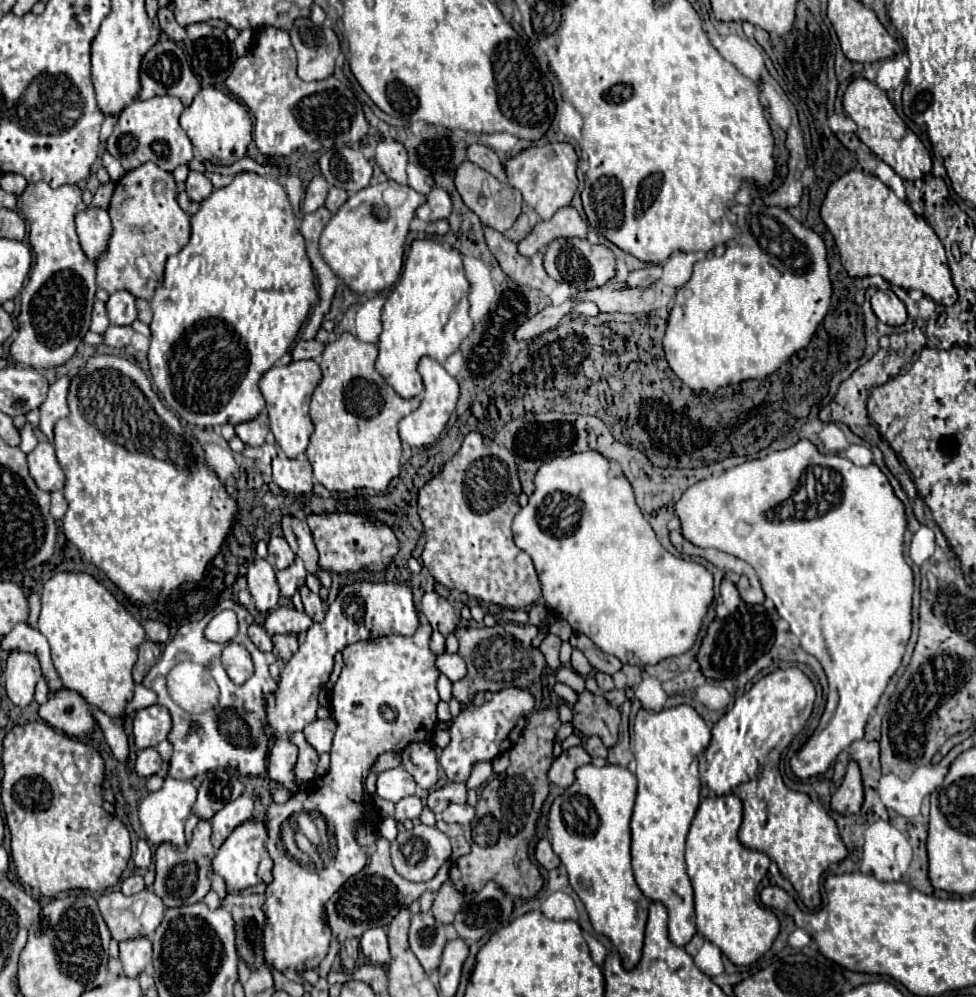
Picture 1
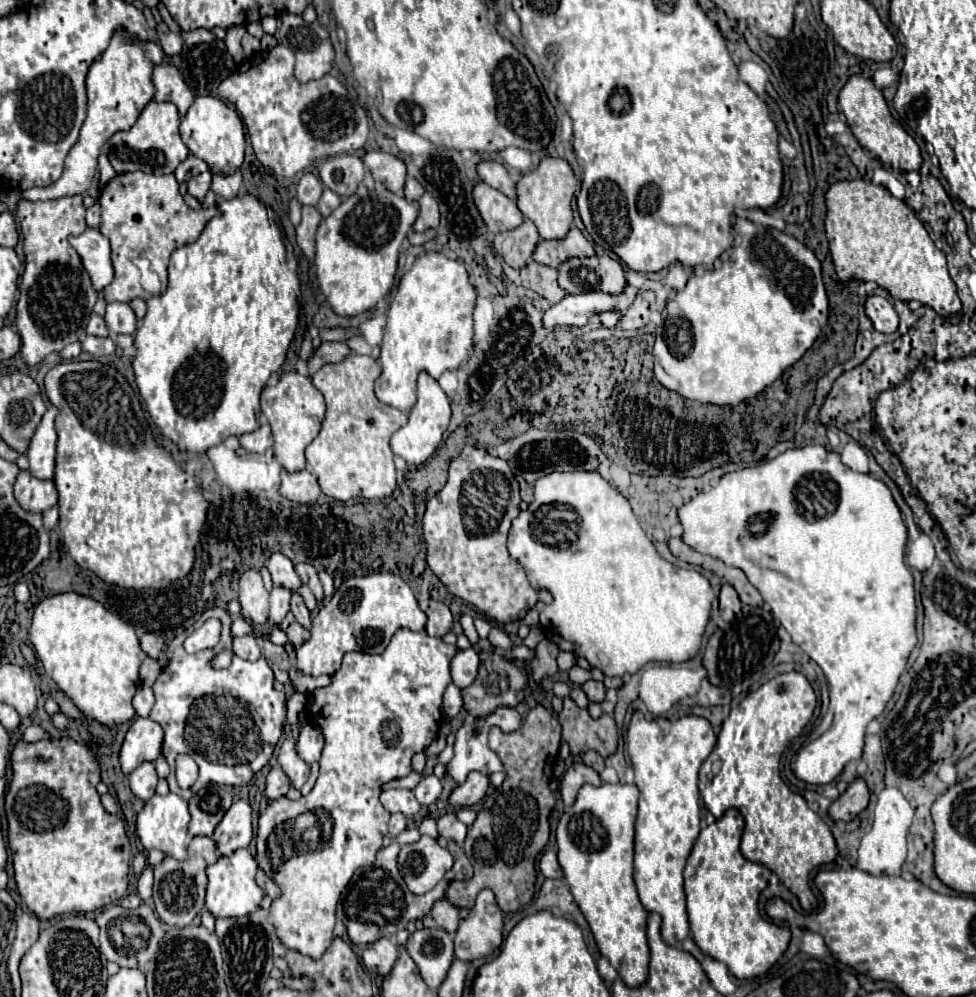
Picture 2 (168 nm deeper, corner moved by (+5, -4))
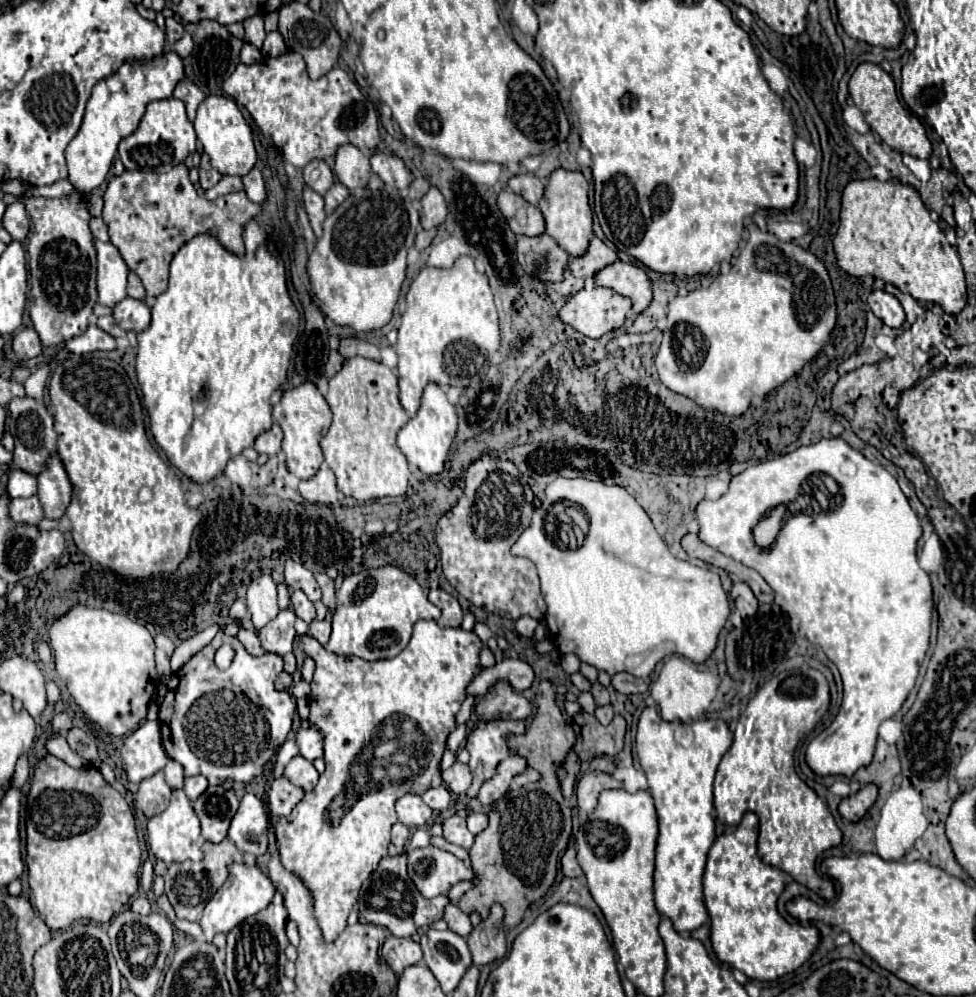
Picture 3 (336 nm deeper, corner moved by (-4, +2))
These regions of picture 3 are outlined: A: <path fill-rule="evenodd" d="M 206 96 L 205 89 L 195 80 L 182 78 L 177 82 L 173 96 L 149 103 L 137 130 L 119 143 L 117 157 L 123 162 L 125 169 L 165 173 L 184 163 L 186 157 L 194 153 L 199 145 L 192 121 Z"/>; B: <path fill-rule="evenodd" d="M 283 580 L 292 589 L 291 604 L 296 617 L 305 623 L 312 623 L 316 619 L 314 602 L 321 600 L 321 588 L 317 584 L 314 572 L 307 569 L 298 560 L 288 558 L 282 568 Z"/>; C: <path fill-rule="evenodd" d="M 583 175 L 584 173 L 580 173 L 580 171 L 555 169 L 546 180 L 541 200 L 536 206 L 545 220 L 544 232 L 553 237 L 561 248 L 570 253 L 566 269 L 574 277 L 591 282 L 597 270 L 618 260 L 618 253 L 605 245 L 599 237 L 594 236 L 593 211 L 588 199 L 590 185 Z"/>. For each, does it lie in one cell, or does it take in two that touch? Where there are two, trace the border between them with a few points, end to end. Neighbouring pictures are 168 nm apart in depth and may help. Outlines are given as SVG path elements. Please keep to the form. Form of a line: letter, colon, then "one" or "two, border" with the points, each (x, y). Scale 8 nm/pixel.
A: two, border (171, 96), (178, 98), (184, 104), (185, 114), (191, 121)
B: two, border (292, 590), (302, 590), (313, 602)
C: two, border (593, 236), (589, 238), (588, 245), (583, 252), (570, 255)

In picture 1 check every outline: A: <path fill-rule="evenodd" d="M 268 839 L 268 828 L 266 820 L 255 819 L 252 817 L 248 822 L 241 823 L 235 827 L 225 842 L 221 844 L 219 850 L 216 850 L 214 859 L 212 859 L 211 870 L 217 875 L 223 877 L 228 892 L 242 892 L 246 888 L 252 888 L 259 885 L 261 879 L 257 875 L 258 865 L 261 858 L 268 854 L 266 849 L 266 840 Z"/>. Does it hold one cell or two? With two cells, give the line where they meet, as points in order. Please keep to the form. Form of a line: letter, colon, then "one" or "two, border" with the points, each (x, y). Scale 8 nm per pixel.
A: one

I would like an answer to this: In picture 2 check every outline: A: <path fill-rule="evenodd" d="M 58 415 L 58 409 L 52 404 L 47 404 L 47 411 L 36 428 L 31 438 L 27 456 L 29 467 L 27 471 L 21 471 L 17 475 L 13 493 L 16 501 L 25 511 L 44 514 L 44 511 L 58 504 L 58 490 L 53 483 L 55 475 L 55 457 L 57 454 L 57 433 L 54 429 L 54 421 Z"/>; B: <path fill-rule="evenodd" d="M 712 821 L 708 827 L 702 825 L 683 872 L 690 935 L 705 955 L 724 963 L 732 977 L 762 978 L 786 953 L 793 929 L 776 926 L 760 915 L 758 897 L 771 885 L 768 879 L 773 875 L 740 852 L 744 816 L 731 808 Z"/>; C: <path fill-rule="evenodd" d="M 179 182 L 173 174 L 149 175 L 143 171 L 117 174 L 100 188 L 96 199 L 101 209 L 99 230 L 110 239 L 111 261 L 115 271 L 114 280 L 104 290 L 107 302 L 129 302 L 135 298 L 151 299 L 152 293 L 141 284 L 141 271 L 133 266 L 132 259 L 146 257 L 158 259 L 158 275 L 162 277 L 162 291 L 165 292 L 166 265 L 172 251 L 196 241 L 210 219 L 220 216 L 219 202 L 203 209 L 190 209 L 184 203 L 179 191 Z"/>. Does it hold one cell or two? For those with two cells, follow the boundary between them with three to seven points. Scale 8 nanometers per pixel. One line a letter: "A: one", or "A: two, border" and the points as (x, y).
A: two, border (27, 471), (37, 478), (52, 481)
B: one
C: one

